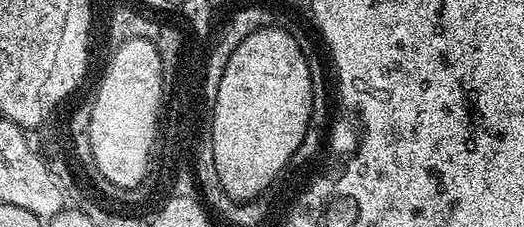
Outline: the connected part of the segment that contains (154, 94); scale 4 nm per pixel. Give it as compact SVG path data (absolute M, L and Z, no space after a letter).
M129 39L120 43L114 47L111 63L94 91L88 138L102 176L125 188L125 184L141 181L145 151L151 147L153 112L159 103L159 57L153 53L154 44L149 40Z

